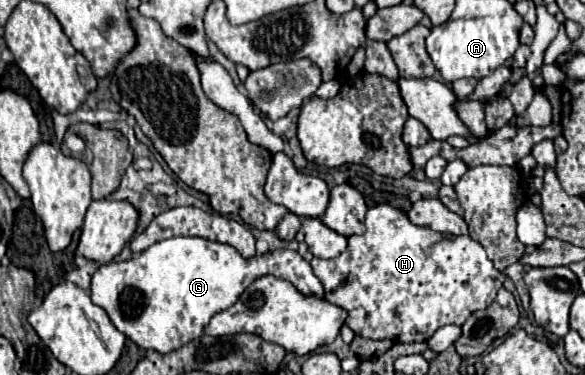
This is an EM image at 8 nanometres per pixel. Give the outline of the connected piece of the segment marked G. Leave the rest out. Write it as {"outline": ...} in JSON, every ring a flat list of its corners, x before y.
{"outline":[[176,236,152,244,130,260,100,266,92,276,90,298,96,306,106,310,112,324,136,346,168,354,200,338,210,318,230,308,240,294,264,274,292,282,304,296,324,296,322,282,296,250,282,248,246,260,230,244]]}

